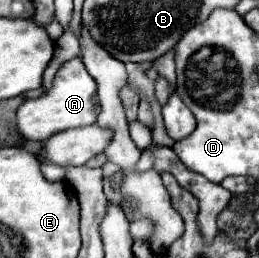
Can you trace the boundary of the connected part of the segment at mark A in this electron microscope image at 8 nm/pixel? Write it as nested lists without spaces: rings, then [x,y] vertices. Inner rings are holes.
[[[74,57],[58,69],[50,91],[46,91],[38,99],[26,99],[18,107],[16,125],[18,125],[18,131],[24,141],[42,141],[64,129],[92,125],[96,121],[96,117],[98,117],[98,97],[96,97],[94,79],[86,73],[82,59]]]

